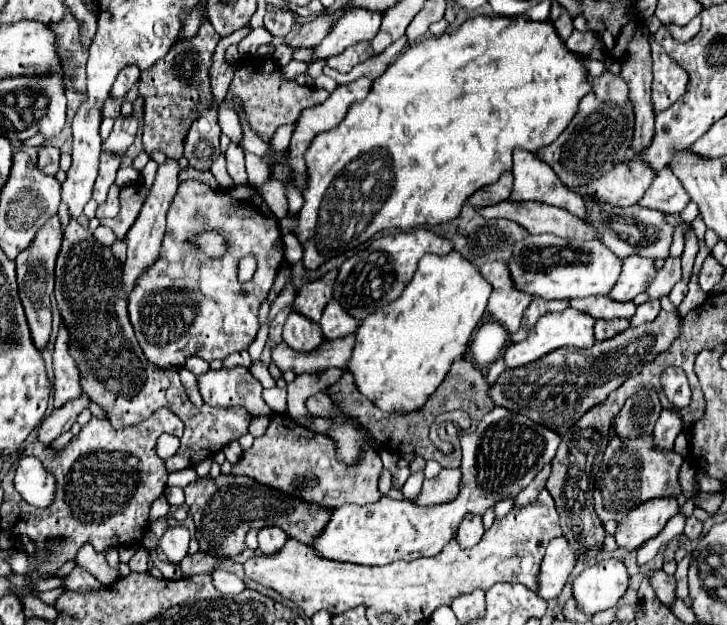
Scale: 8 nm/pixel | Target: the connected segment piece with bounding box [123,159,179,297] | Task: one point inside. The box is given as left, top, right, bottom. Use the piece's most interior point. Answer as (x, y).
(144, 239)

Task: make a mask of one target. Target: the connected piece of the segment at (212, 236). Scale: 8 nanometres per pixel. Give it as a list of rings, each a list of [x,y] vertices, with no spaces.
[[[205,233],[205,235],[199,235],[197,237],[197,243],[203,247],[205,255],[207,257],[221,257],[223,255],[223,245],[225,245],[225,239],[217,233]]]

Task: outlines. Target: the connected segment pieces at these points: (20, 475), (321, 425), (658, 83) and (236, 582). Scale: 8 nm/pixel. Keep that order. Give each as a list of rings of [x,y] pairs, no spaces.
[[[23,457],[15,475],[15,489],[35,507],[47,507],[53,501],[53,475],[35,457]]]
[[[327,369],[327,371],[319,371],[319,373],[297,375],[297,379],[287,385],[287,413],[295,421],[309,426],[313,431],[327,435],[328,431],[331,431],[331,427],[329,427],[331,421],[322,417],[311,418],[305,407],[305,401],[309,399],[309,395],[325,391],[329,387],[329,383],[335,383],[341,375],[343,375],[341,369]]]
[[[651,43],[653,51],[653,105],[655,113],[667,109],[681,95],[685,95],[687,75],[679,63],[669,59],[659,43]]]
[[[215,569],[211,573],[213,577],[213,585],[223,593],[223,595],[237,595],[239,591],[245,589],[245,583],[243,579],[239,579],[235,573],[229,573],[229,571],[223,571],[223,569]]]

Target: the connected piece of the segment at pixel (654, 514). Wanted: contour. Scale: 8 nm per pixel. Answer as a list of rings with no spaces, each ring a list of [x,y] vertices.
[[[651,499],[649,503],[641,503],[641,507],[635,507],[621,523],[617,523],[617,545],[629,551],[637,549],[643,541],[661,533],[665,523],[677,513],[677,499]]]

